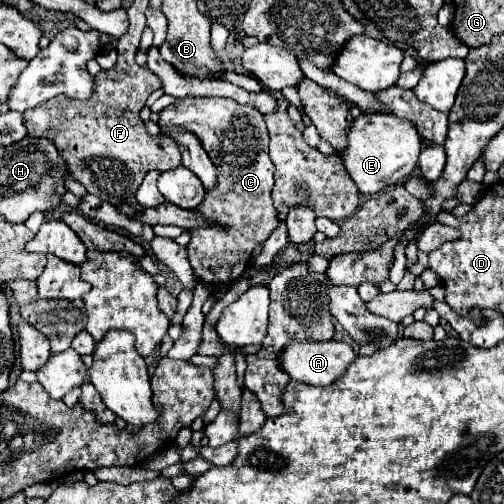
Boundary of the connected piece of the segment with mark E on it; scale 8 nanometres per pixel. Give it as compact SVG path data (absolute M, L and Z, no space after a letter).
M359 114L347 128L347 148L343 148L339 156L345 172L355 182L359 192L375 194L397 180L411 176L417 166L419 152L421 138L411 122L387 114Z

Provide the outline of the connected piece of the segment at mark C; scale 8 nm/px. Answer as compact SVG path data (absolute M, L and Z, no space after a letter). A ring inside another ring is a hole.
M181 98L177 104L165 108L159 112L159 126L163 130L171 130L175 126L187 128L189 132L195 132L207 150L211 162L217 168L217 182L213 188L207 190L205 200L195 208L209 226L205 228L193 228L191 232L191 242L187 246L189 252L189 262L191 268L197 276L197 280L205 284L233 284L237 282L243 272L247 270L251 262L251 254L257 246L261 246L269 234L279 226L277 210L273 208L271 202L271 188L273 188L273 174L275 166L269 158L269 148L267 148L267 126L263 120L263 114L257 112L255 108L241 106L235 100L227 98Z

